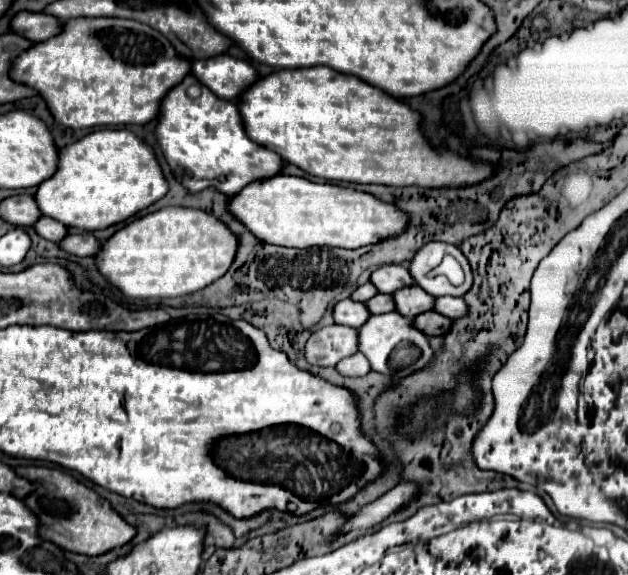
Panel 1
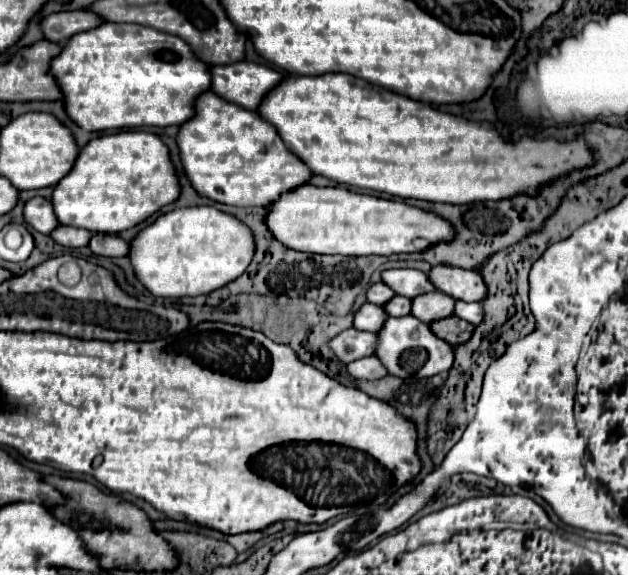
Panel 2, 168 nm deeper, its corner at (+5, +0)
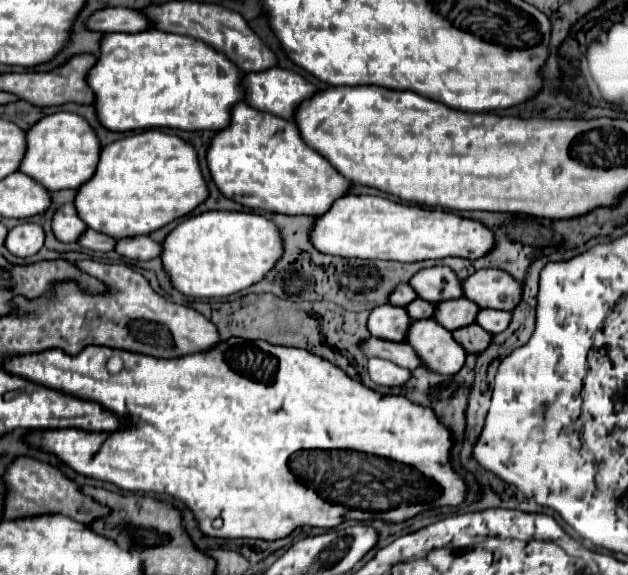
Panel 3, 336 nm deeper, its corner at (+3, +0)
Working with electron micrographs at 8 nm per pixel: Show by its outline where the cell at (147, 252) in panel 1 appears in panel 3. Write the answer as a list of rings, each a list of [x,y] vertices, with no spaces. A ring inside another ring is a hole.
[[[204,211],[182,219],[162,241],[162,265],[174,289],[190,297],[226,297],[260,281],[280,259],[282,243],[272,221],[248,211]]]

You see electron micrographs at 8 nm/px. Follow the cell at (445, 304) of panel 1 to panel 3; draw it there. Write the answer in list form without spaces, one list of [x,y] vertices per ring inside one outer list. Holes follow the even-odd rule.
[[[480,309],[480,313],[476,315],[476,323],[486,329],[488,333],[496,335],[502,329],[508,327],[510,323],[510,311],[496,311],[496,309]]]

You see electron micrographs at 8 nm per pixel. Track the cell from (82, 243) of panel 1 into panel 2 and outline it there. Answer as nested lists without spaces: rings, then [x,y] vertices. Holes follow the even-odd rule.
[[[96,233],[90,239],[92,253],[102,255],[102,257],[126,257],[130,253],[130,243],[120,239],[118,235],[108,235],[108,233]]]

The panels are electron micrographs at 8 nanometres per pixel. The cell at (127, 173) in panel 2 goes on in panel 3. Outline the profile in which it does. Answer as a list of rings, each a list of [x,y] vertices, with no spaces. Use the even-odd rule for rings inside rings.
[[[150,129],[150,131],[122,137],[114,143],[102,147],[94,177],[90,177],[90,181],[86,181],[84,185],[80,185],[76,189],[74,207],[76,207],[78,217],[90,229],[110,235],[114,239],[120,239],[120,237],[148,235],[148,233],[168,225],[176,217],[190,213],[206,197],[208,197],[208,189],[206,189],[206,183],[204,183],[200,167],[198,167],[196,151],[176,135],[168,135],[164,131]]]

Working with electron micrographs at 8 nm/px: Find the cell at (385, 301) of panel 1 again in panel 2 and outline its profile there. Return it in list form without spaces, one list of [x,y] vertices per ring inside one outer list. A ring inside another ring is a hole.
[[[396,295],[394,301],[390,301],[390,305],[384,305],[384,309],[386,309],[386,313],[390,317],[404,317],[404,315],[408,315],[412,311],[412,301],[408,297]]]

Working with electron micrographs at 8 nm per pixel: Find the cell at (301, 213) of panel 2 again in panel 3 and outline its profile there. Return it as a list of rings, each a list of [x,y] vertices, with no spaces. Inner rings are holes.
[[[370,195],[338,197],[324,215],[314,217],[308,237],[312,247],[320,253],[360,259],[394,259],[404,263],[444,257],[478,259],[494,245],[492,231],[480,221],[464,219],[452,211],[424,209]]]

